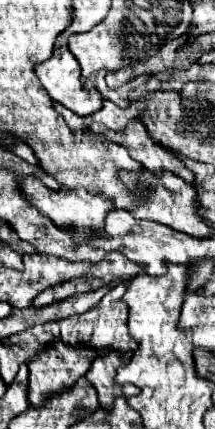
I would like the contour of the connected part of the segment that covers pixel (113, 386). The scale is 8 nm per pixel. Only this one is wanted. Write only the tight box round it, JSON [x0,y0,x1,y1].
[86,358,140,410]

